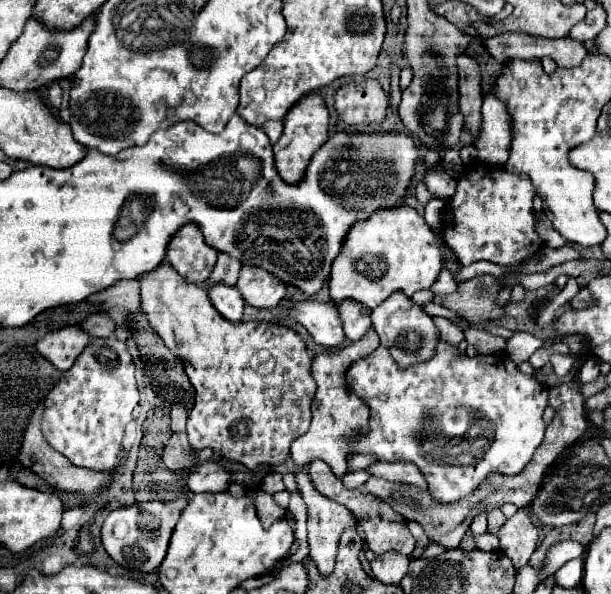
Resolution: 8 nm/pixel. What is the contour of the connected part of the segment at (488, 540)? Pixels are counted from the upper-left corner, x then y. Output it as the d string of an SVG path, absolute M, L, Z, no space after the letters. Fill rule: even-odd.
M467 531L466 535L472 535L475 539L476 547L483 551L499 551L501 548L499 547L498 539L489 534L485 533L483 535L476 535L471 533L471 531Z

